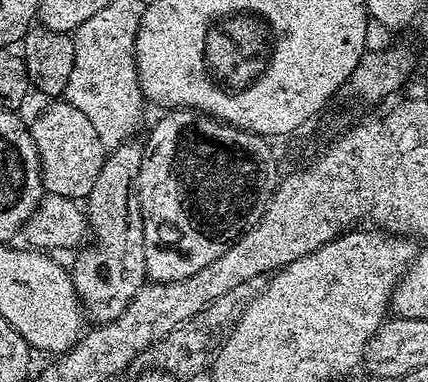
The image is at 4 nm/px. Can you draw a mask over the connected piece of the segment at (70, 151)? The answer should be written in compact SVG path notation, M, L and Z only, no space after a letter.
M52 101L48 108L30 123L32 140L38 149L40 158L40 176L47 194L87 200L94 181L98 181L98 172L104 164L106 149L98 141L98 132L94 125L74 105L66 101Z

